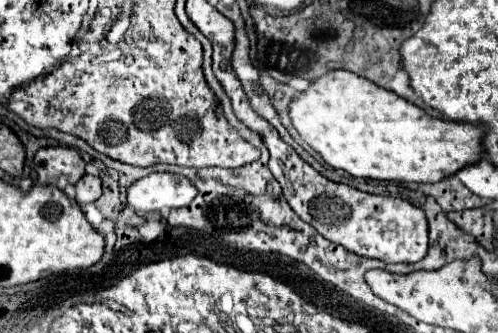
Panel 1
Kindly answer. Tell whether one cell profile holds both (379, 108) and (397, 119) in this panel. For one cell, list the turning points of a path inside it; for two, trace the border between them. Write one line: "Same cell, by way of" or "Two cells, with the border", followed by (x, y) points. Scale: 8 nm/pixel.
Same cell, by way of (389, 110)

